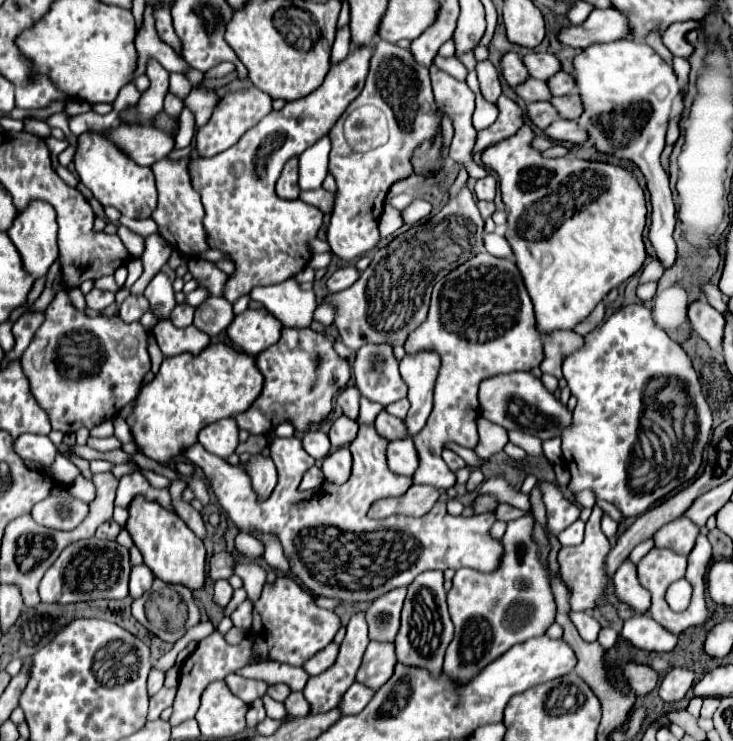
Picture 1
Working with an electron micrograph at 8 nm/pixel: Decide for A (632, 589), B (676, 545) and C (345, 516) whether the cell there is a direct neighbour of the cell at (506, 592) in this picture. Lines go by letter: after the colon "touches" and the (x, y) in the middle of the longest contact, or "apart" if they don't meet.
A: apart
B: apart
C: touches (486, 572)

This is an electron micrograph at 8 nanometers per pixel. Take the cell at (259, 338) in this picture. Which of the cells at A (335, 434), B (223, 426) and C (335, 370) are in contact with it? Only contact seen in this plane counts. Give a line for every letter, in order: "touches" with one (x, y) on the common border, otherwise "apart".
A: apart
B: apart
C: touches (271, 344)

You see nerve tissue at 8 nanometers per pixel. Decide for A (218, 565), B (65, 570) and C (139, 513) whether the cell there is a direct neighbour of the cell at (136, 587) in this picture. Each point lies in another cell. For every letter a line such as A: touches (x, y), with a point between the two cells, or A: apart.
A: apart
B: touches (128, 581)
C: touches (150, 569)

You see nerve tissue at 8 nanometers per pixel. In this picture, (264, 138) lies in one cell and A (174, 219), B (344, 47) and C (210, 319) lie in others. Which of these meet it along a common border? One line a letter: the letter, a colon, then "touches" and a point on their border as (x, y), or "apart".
A: touches (201, 203)
B: touches (344, 57)
C: touches (228, 300)

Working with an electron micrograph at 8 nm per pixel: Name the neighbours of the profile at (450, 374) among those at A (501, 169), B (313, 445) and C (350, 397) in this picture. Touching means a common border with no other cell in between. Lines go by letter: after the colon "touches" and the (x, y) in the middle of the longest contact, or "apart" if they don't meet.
A: touches (528, 296)
B: apart
C: apart

